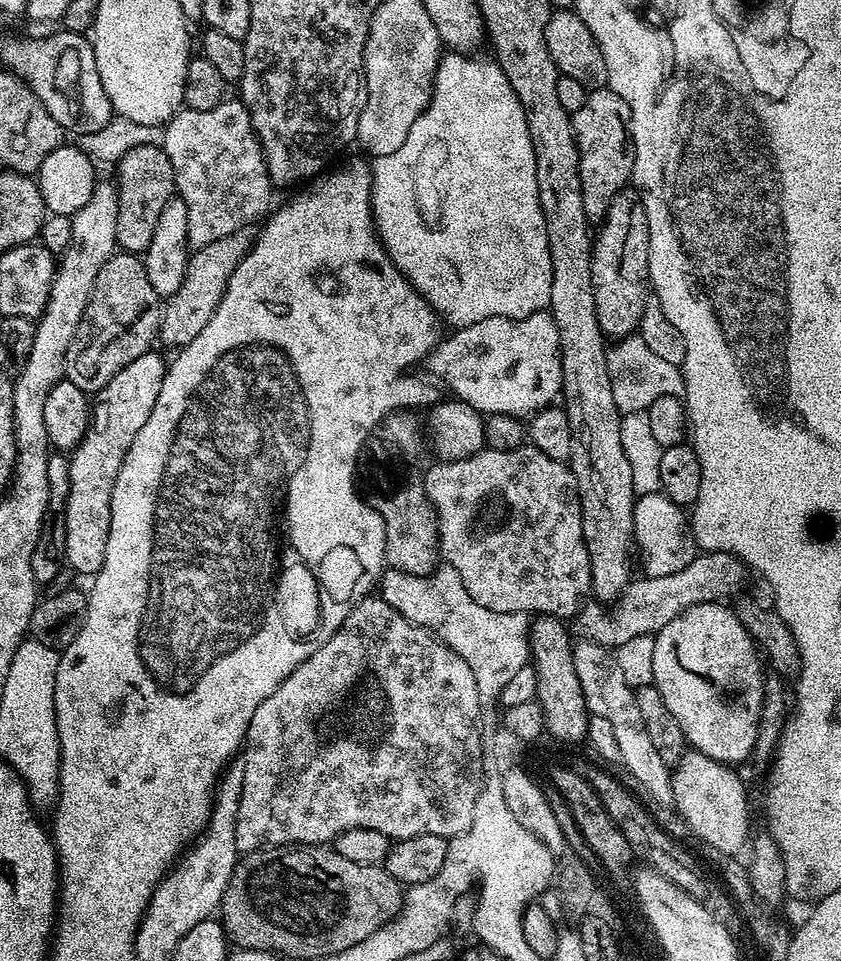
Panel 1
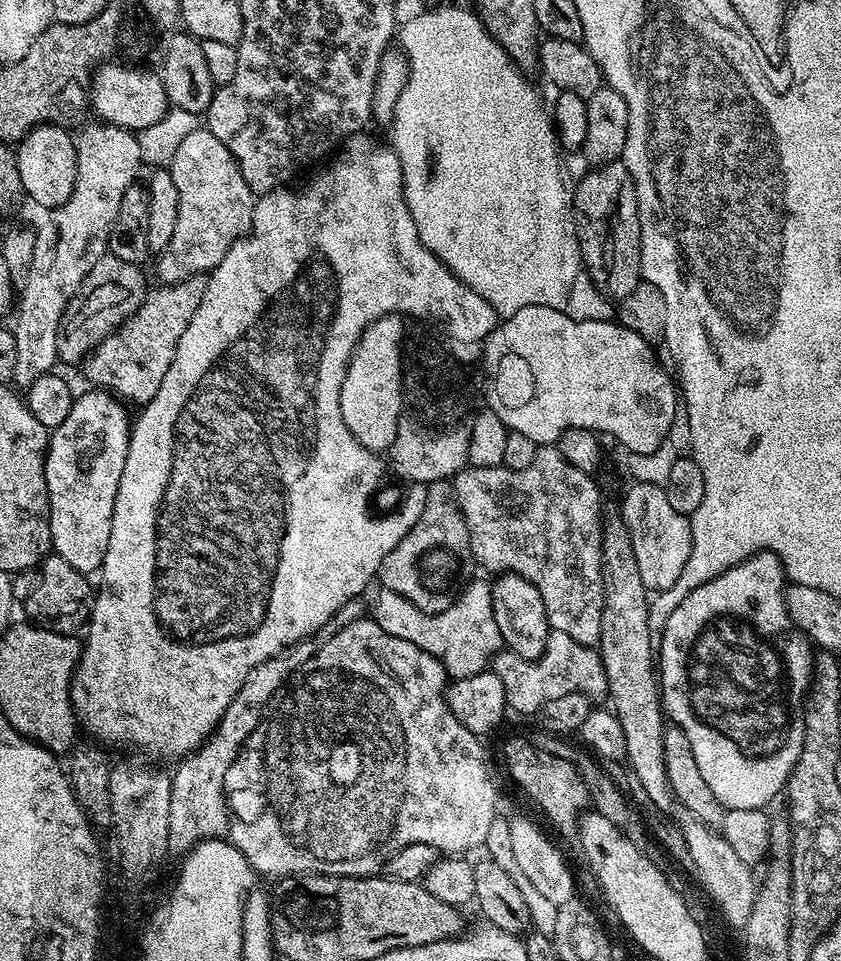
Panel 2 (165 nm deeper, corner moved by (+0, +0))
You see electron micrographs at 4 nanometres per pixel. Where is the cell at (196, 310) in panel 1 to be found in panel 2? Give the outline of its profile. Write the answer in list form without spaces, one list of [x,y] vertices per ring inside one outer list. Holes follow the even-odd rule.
[[[195,276],[186,278],[186,282],[153,287],[140,309],[88,353],[82,369],[92,383],[89,385],[111,392],[129,405],[150,403],[154,394],[158,394],[158,386],[162,386],[162,378],[166,378],[166,370],[170,370],[170,362],[174,362],[178,342],[182,342],[182,334],[186,334],[190,318],[194,318],[198,306],[202,306],[202,294],[206,294],[207,285],[204,276]]]

